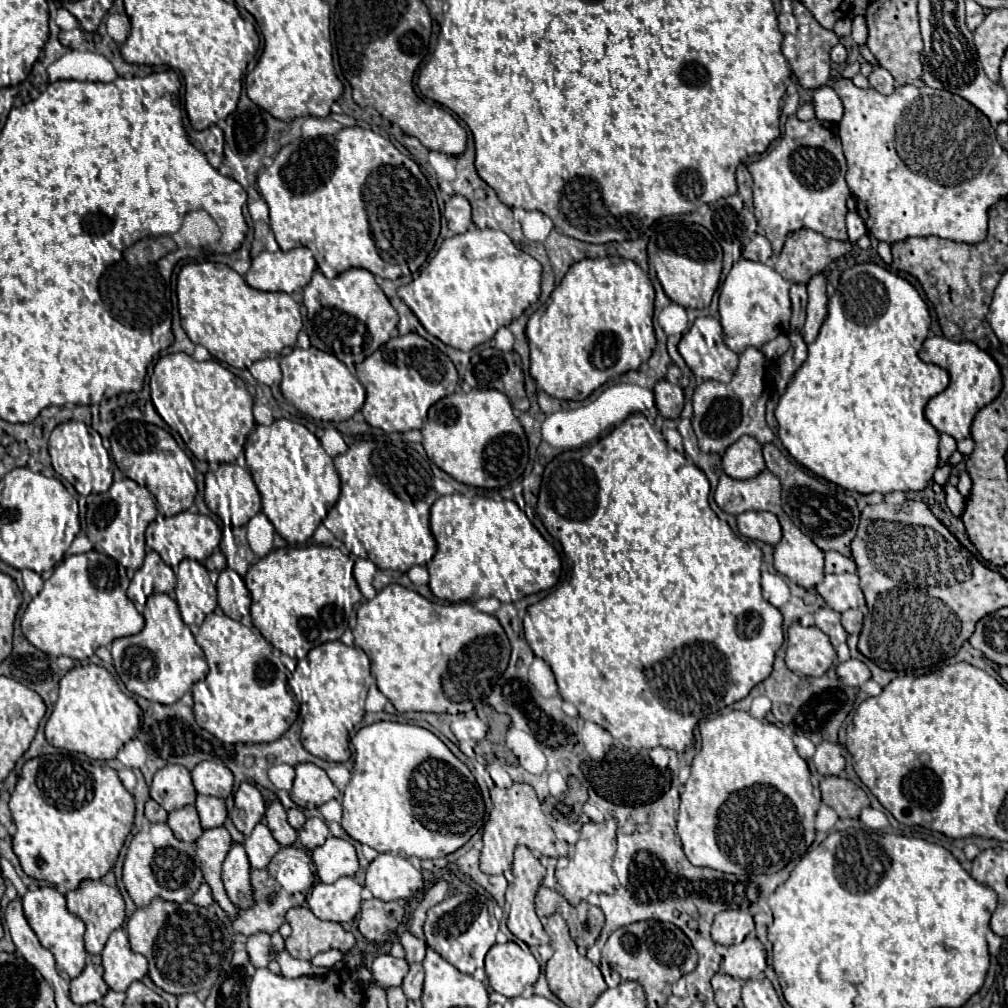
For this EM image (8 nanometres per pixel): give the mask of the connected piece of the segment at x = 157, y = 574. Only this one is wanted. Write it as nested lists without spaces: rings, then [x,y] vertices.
[[[149,550],[142,567],[131,579],[127,596],[135,603],[145,605],[149,594],[153,594],[153,588],[155,592],[173,594],[175,584],[177,584],[177,578],[173,570],[157,556],[157,552]]]

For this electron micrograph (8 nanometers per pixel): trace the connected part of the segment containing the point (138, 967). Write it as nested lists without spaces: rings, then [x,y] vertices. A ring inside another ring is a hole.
[[[117,928],[109,936],[101,958],[105,970],[103,980],[115,992],[125,992],[133,980],[141,980],[147,974],[147,958],[131,952],[125,928]]]

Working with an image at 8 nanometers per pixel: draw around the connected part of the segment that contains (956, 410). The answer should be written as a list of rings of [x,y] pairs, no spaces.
[[[943,336],[927,338],[921,352],[919,352],[919,358],[923,362],[931,362],[931,364],[937,364],[937,366],[945,368],[951,376],[949,386],[941,394],[933,396],[927,402],[925,418],[931,422],[931,426],[939,434],[949,434],[957,442],[967,438],[969,432],[971,432],[971,422],[973,422],[975,414],[983,406],[993,402],[1003,388],[999,365],[995,364],[995,360],[987,352],[977,348],[973,342],[951,342]]]

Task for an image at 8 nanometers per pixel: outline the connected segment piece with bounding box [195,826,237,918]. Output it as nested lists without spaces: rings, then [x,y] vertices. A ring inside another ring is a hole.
[[[225,826],[203,830],[203,834],[197,838],[195,846],[197,846],[197,858],[201,860],[203,876],[205,876],[207,884],[211,886],[211,890],[213,890],[215,902],[231,918],[237,918],[237,908],[229,900],[229,896],[223,888],[223,882],[221,882],[221,866],[223,866],[223,860],[225,860],[229,848],[231,848],[229,832],[225,830]]]

